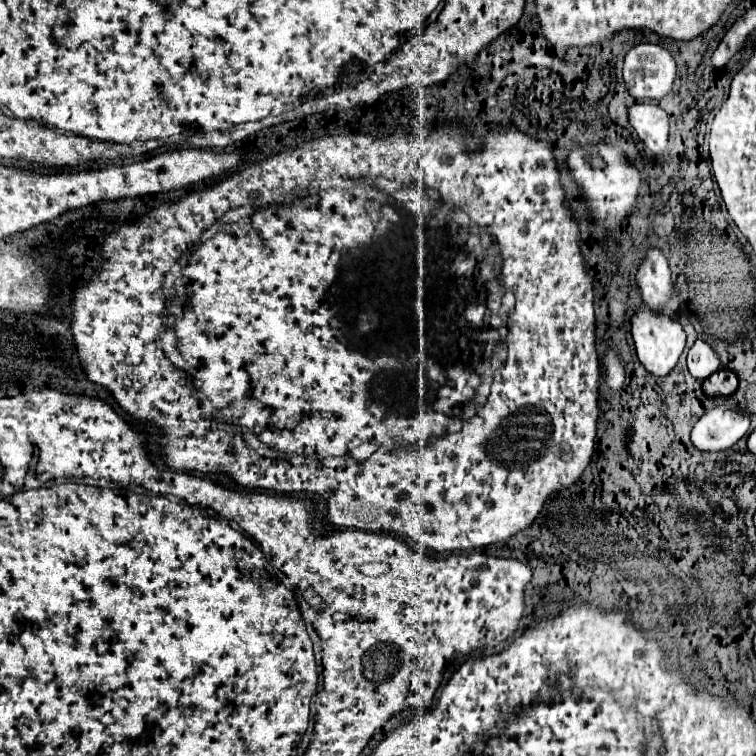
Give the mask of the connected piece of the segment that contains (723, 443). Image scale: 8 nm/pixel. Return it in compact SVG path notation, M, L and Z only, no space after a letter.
M718 404L702 414L692 428L692 442L698 450L728 450L750 428L750 414Z

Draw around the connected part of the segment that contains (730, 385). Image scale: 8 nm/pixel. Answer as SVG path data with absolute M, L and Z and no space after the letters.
M720 368L712 376L708 376L702 384L702 388L708 396L730 396L736 390L736 386L738 386L736 372L728 370L728 368Z

